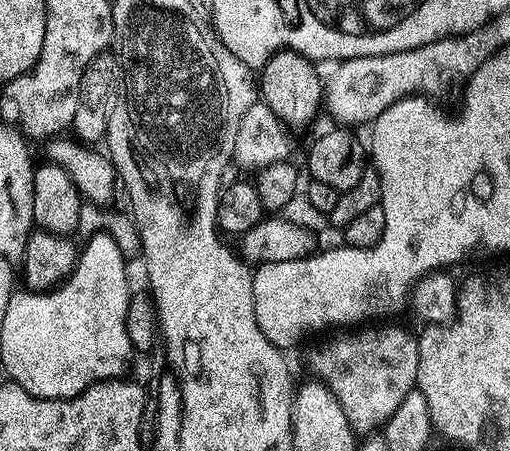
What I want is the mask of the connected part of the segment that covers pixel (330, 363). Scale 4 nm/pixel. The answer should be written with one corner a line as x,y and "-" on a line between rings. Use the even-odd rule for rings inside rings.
369,325
325,343
313,355
313,371
339,401
354,432
373,433
399,409
403,397
417,385
419,353
417,339
401,327
-
357,331
357,332
356,332
-
353,334
354,335
349,335

